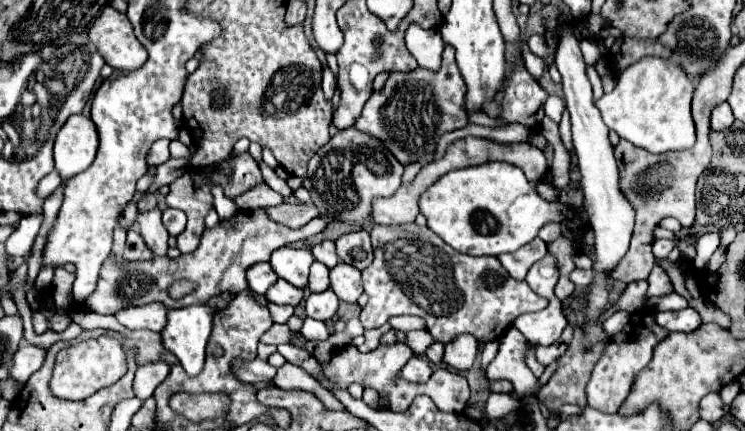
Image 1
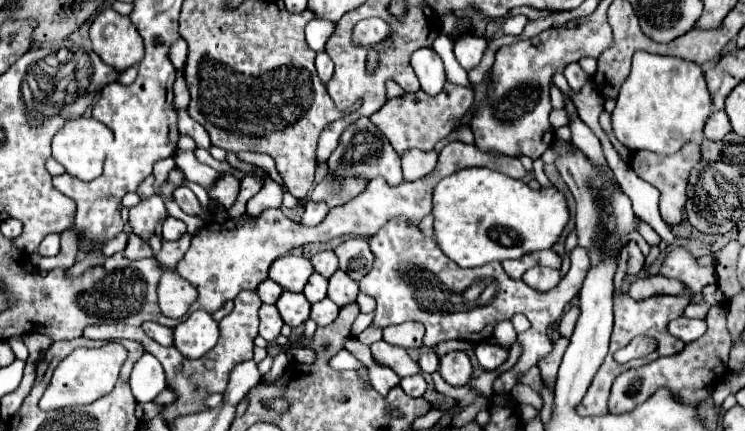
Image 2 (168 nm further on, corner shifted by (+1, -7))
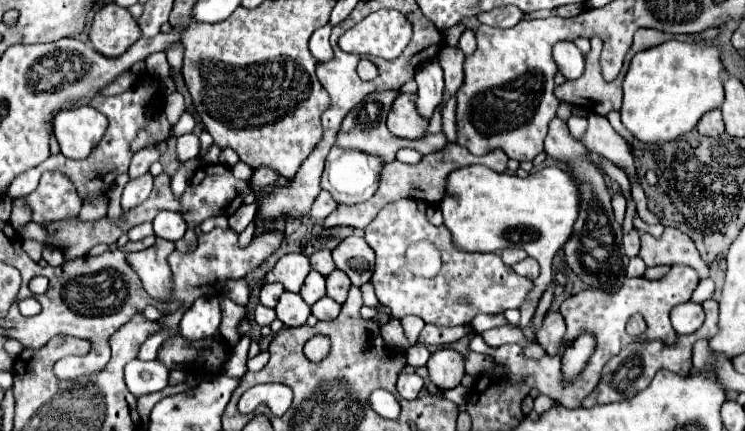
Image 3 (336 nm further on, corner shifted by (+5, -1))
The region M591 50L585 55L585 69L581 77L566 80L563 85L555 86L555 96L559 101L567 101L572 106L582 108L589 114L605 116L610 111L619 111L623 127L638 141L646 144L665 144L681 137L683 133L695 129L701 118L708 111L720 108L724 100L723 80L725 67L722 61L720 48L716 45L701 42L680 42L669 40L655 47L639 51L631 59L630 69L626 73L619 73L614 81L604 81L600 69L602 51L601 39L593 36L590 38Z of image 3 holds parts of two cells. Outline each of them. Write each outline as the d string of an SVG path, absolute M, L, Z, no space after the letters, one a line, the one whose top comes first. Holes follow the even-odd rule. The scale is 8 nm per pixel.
M593 36L590 38L591 50L585 55L585 69L582 72L581 77L574 80L566 80L563 85L555 86L555 96L559 101L567 101L572 106L582 108L582 110L588 111L589 114L596 114L605 116L610 111L619 111L623 102L623 80L624 73L619 73L614 81L604 81L601 75L600 69L600 57L602 51L601 39Z
M669 40L655 47L639 51L631 59L630 69L623 80L623 102L620 110L623 127L638 141L646 144L665 144L695 129L708 111L720 108L724 100L725 67L720 48L701 42Z

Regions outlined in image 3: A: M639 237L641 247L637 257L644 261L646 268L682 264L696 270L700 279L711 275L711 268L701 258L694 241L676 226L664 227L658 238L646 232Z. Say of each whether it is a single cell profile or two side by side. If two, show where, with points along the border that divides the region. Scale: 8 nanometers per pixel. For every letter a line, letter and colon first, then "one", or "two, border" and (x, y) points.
A: one

